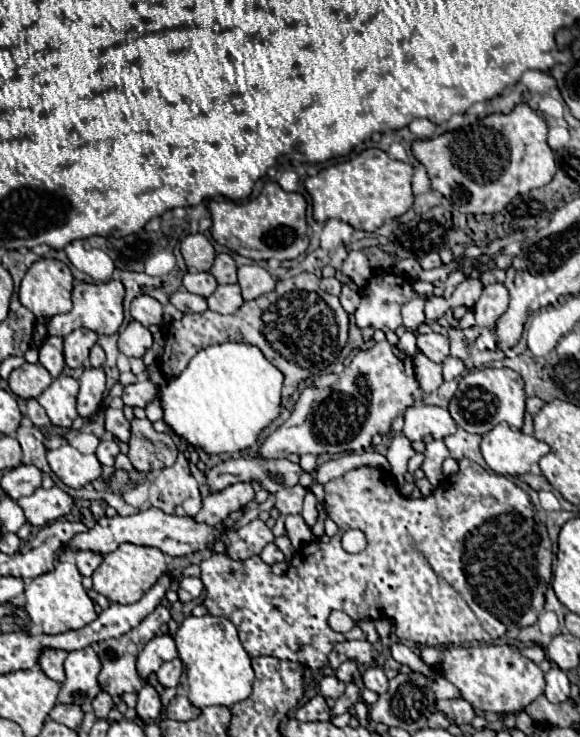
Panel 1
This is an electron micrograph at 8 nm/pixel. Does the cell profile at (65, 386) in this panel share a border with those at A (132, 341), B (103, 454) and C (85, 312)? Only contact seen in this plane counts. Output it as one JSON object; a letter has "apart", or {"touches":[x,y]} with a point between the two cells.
{"A":"apart","B":"apart","C":"apart"}

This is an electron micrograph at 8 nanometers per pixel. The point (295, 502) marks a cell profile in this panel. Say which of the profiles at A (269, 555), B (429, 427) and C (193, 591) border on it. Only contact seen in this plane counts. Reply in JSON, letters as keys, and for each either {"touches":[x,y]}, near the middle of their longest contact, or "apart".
{"A":"apart","B":"apart","C":"apart"}

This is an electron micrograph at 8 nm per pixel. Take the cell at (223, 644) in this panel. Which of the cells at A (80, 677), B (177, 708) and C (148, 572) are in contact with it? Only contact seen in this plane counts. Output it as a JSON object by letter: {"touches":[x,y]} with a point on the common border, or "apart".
{"A":"apart","B":{"touches":[190,701]},"C":"apart"}

